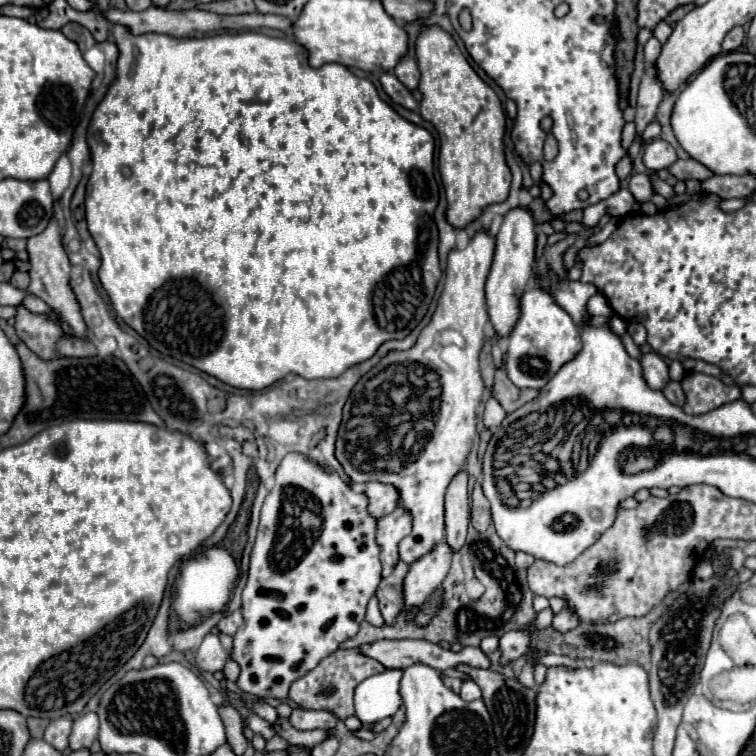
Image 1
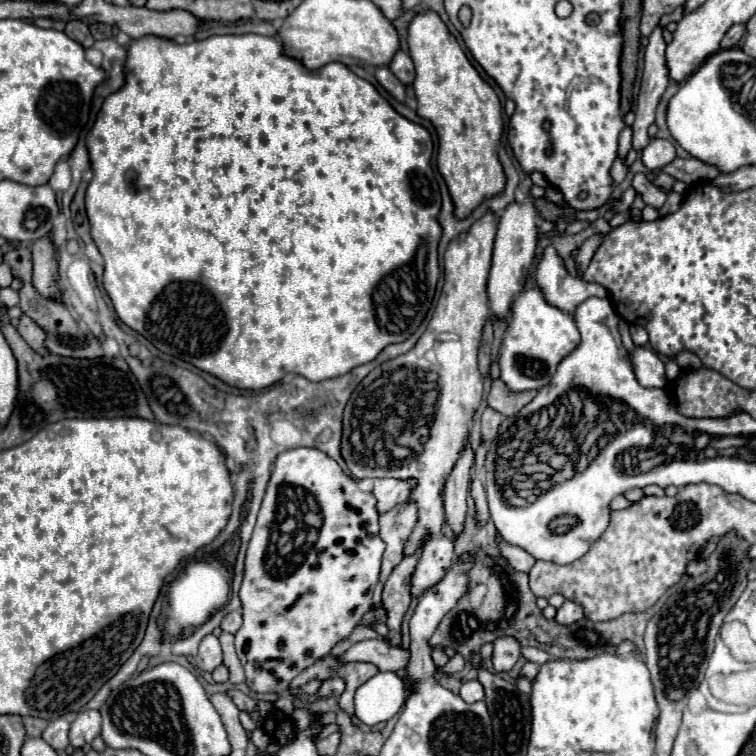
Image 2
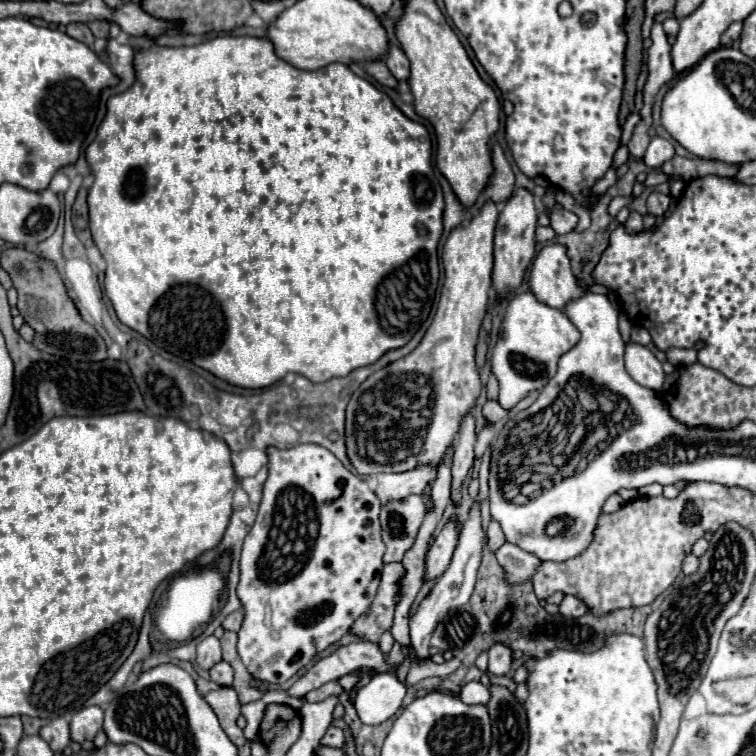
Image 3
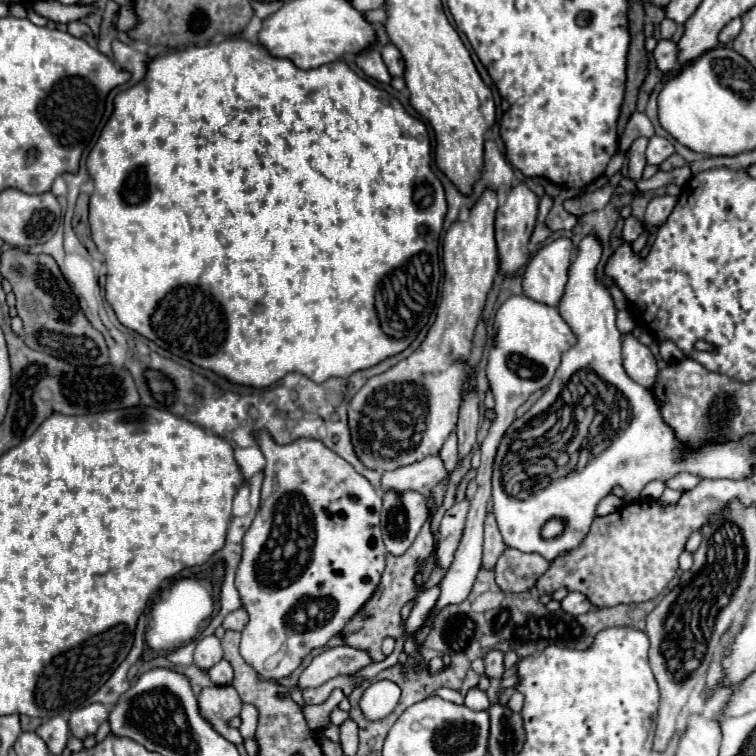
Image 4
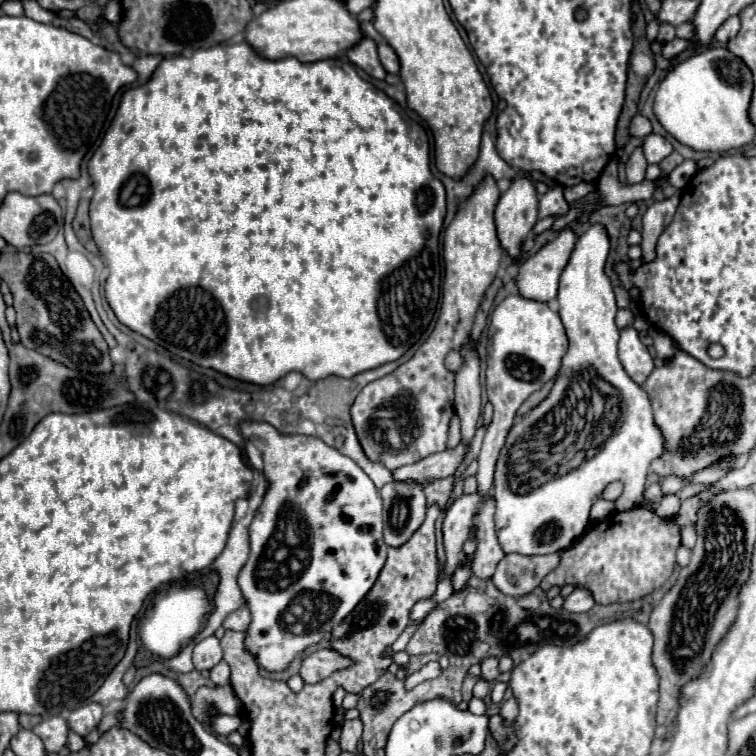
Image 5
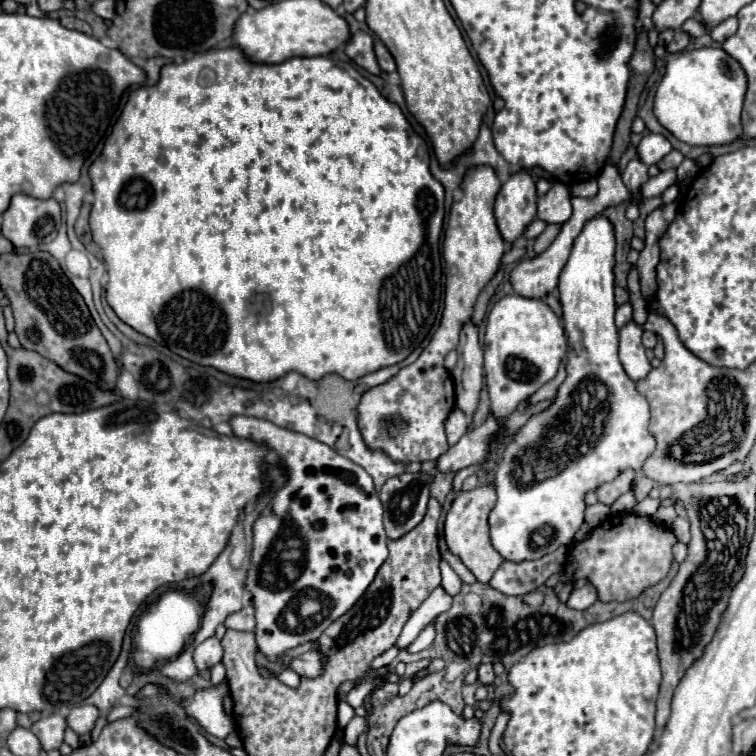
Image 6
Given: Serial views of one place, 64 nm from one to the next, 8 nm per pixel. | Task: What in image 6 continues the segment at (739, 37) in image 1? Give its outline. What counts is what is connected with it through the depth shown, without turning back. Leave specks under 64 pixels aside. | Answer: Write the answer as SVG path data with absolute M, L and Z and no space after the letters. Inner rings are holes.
M728 18L728 20L724 20L722 24L718 24L716 28L712 28L712 30L710 30L710 36L712 36L716 42L724 44L724 40L728 40L730 36L734 36L736 30L738 30L738 20L736 20L736 18Z

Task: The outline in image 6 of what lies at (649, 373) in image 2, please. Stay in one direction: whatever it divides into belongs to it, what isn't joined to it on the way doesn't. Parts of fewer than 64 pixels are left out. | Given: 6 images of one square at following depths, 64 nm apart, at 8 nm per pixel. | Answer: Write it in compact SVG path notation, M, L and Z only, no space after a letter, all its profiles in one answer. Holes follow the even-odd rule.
M628 322L620 330L620 362L634 382L646 378L652 370L652 364L646 358L646 348L642 344L642 328L636 322Z

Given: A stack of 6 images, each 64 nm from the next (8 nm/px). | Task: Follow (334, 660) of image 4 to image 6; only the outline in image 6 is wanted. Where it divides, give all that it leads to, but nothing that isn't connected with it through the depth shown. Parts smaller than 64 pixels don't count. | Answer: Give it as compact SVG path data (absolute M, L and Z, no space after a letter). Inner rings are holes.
M306 652L292 660L290 668L304 678L318 678L324 672L324 656L322 652Z

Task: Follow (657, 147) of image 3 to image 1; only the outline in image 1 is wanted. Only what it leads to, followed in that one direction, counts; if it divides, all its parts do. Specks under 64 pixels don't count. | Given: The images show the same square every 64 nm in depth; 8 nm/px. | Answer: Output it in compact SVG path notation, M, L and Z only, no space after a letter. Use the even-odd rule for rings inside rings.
M656 138L656 140L652 140L652 142L646 144L646 148L644 148L644 166L650 172L664 170L664 168L672 166L674 162L676 162L676 152L662 138Z

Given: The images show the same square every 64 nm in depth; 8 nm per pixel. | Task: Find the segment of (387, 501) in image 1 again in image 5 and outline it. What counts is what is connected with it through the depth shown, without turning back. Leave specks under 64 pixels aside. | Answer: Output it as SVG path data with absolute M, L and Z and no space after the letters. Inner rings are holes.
M458 444L458 448L454 448L454 450L444 450L444 452L426 456L414 464L396 468L392 472L392 476L396 482L412 480L412 482L420 484L422 488L426 488L432 480L442 480L446 476L452 476L456 466L462 462L462 456L466 454L466 450L468 450L466 446Z

